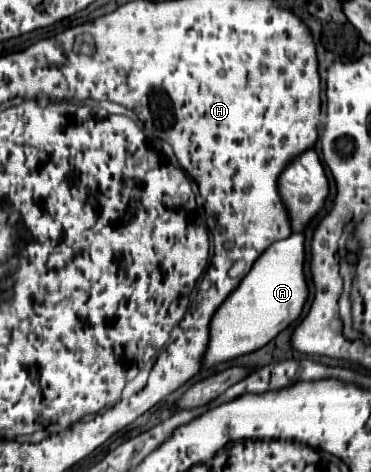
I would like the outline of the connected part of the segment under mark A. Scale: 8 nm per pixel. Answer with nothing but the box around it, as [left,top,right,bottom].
[200,234,308,368]

